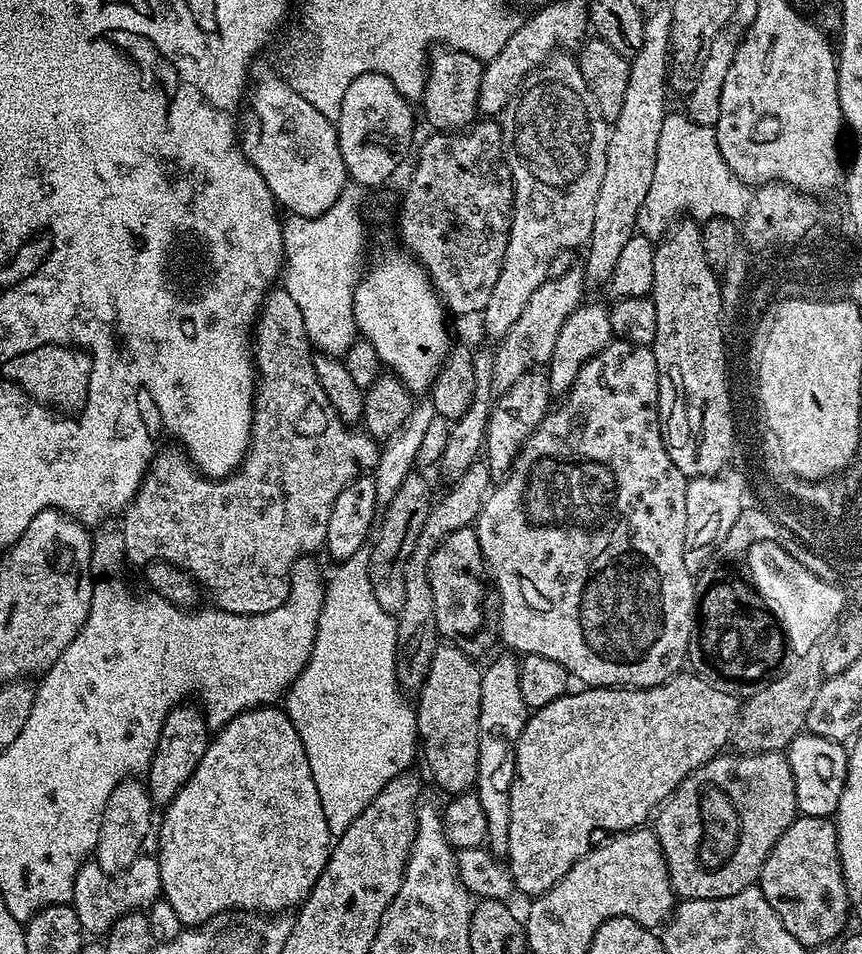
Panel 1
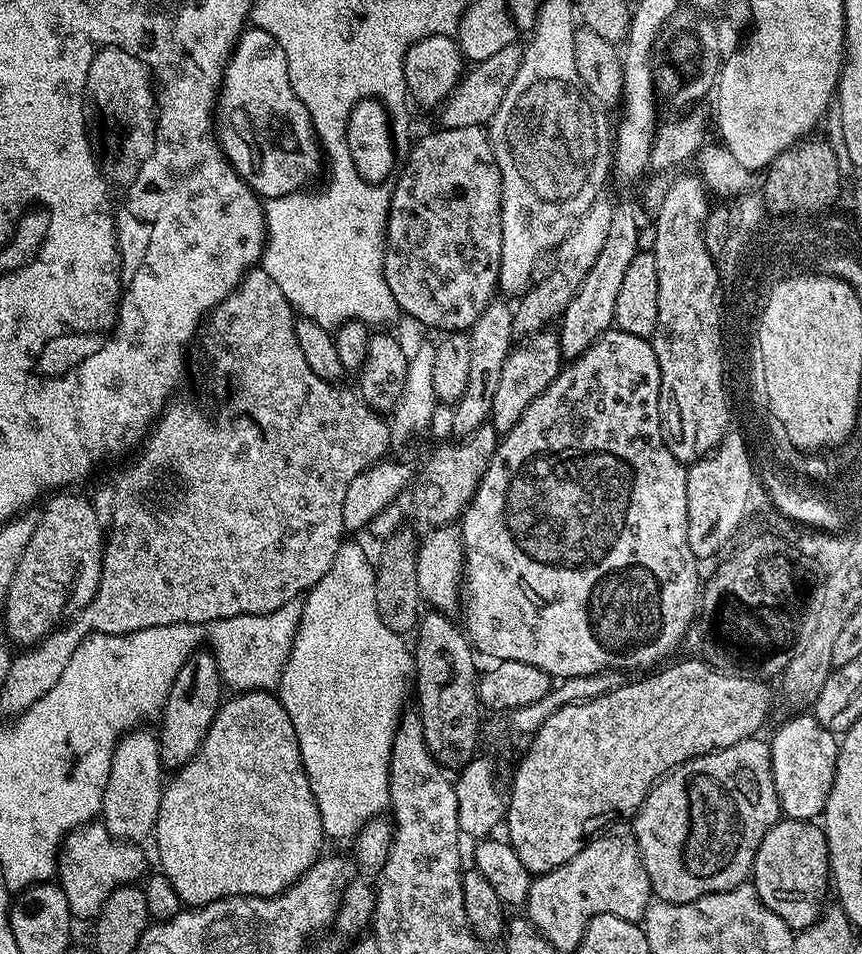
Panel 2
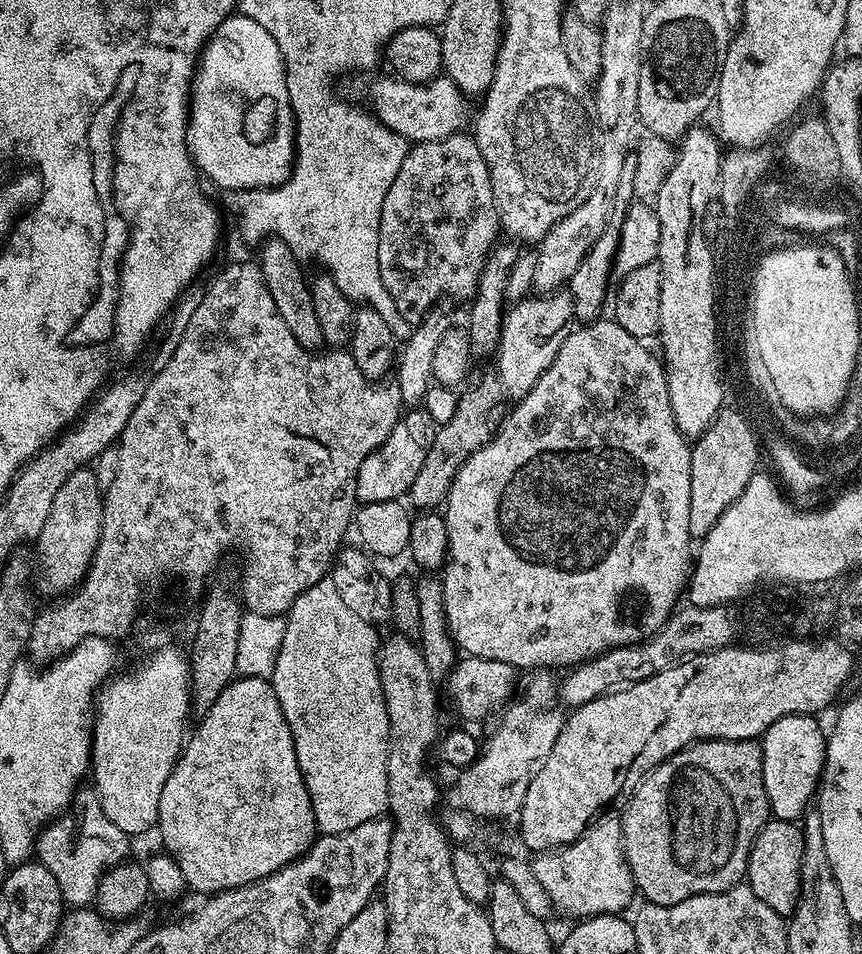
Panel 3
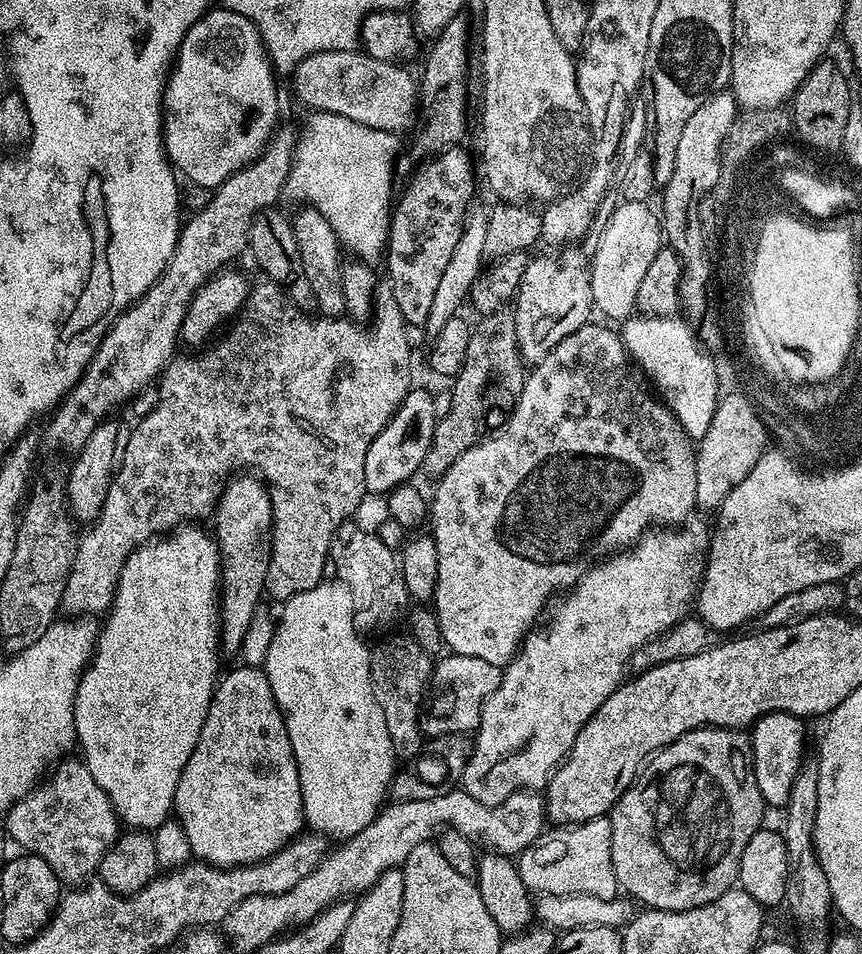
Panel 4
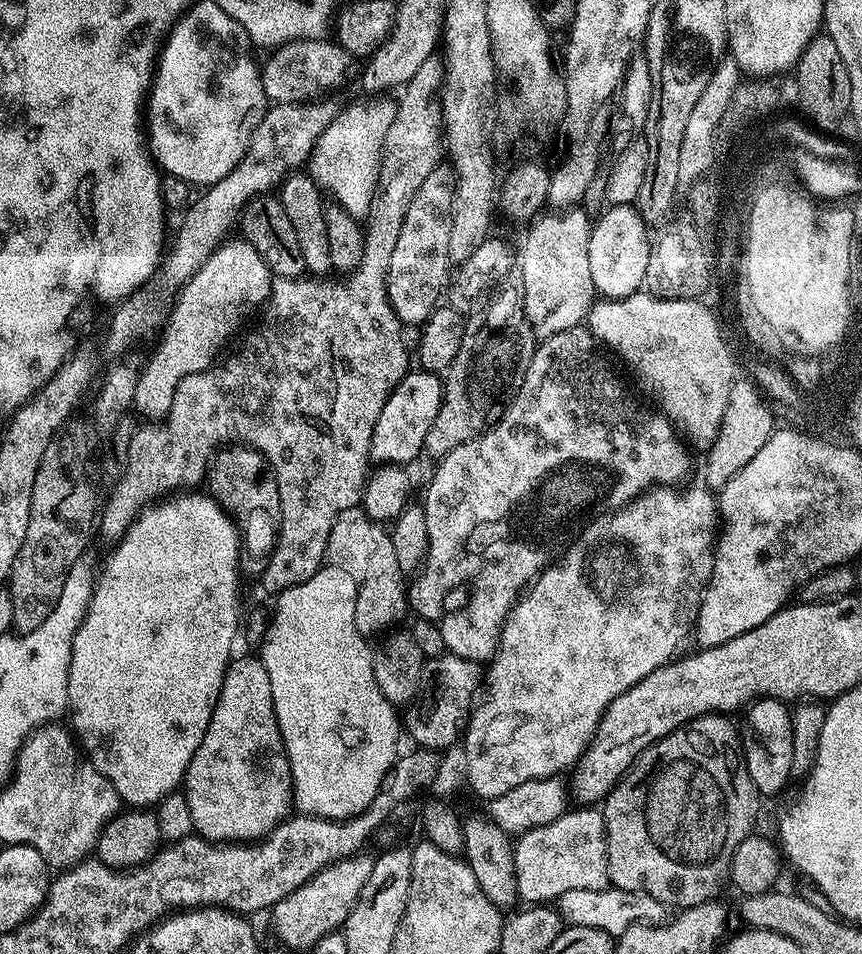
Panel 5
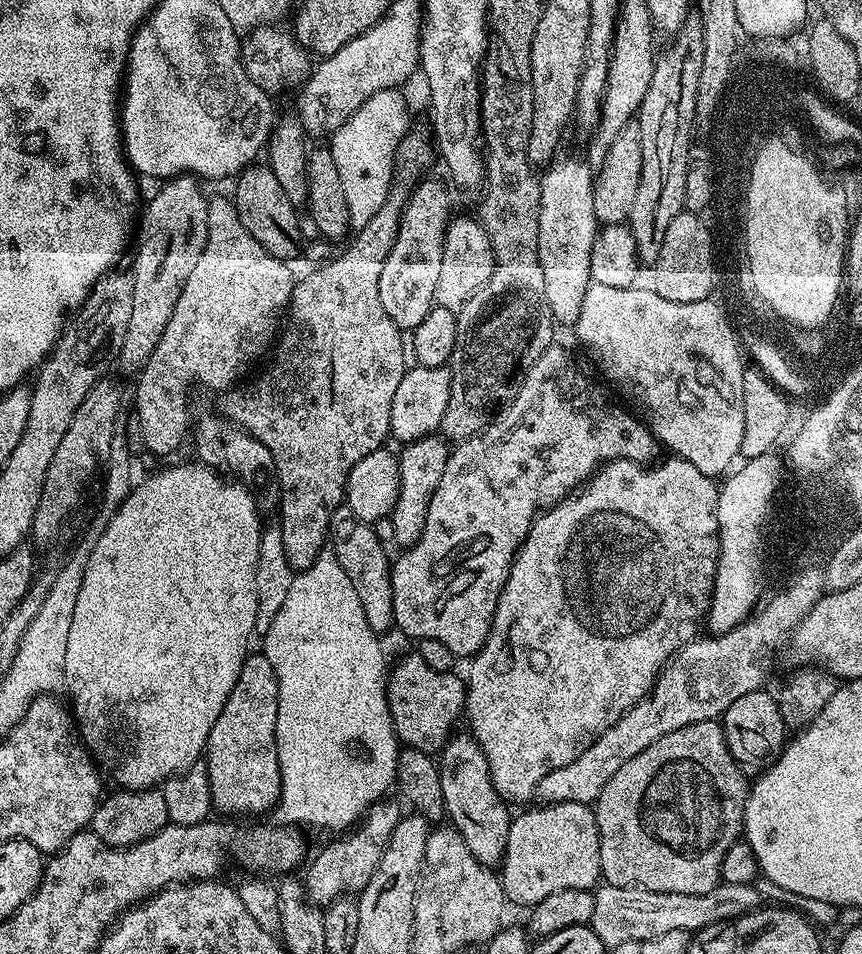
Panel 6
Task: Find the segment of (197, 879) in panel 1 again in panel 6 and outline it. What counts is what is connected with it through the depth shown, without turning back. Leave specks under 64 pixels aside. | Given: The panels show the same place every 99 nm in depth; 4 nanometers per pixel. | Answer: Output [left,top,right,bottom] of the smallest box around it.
[206,654,280,812]

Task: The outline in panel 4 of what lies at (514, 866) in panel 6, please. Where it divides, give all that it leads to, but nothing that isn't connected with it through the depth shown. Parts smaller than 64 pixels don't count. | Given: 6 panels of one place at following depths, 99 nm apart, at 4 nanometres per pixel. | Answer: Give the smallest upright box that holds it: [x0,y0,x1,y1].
[518,816,618,900]

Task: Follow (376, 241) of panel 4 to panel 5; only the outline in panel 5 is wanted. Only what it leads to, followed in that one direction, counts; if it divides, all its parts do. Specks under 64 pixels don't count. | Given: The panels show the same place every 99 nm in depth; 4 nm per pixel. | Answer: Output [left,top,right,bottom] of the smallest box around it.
[310,124,384,218]

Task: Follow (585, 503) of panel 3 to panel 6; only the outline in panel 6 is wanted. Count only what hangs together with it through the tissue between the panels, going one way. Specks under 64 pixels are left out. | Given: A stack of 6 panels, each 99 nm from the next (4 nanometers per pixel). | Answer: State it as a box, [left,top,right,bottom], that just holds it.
[390,346,658,658]

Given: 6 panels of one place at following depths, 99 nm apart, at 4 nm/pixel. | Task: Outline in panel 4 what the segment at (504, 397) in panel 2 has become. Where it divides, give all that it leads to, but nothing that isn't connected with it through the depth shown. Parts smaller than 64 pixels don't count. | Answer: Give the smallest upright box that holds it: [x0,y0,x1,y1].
[511,246,594,366]

